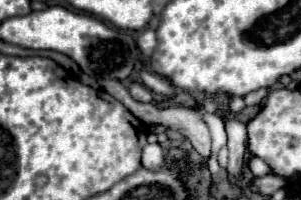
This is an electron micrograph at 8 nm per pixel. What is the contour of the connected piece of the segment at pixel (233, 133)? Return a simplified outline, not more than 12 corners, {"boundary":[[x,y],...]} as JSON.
{"boundary":[[225,119],[229,175],[241,179],[247,151],[247,127]]}

